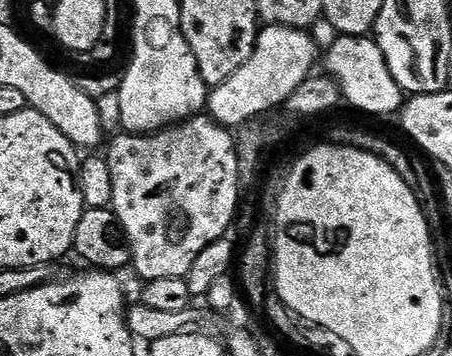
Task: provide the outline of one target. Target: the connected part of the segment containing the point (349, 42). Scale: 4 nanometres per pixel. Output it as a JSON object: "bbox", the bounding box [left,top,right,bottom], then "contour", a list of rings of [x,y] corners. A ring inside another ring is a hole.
{"bbox":[326,36,405,117],"contour":[[[374,36],[334,38],[336,41],[327,49],[326,72],[339,82],[339,91],[344,102],[347,101],[355,109],[368,113],[371,117],[387,117],[398,114],[405,104],[403,88],[393,79],[393,71],[389,71],[389,63],[385,55],[381,55],[381,47]]]}

